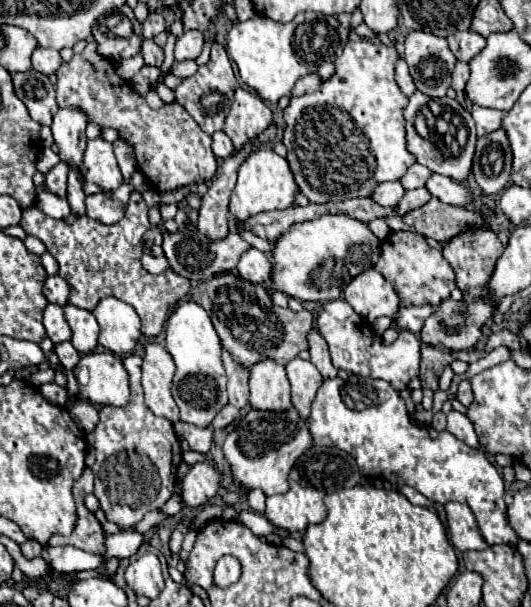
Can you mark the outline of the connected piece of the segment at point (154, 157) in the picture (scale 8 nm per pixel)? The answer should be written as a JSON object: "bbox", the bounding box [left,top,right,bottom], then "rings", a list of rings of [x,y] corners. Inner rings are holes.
{"bbox":[57,42,217,192],"rings":[[[91,42],[85,46],[85,50],[81,54],[75,54],[69,62],[63,62],[61,68],[57,70],[57,104],[59,108],[77,108],[81,110],[89,122],[101,126],[101,128],[115,128],[119,132],[119,138],[129,142],[133,146],[135,152],[135,160],[137,166],[141,168],[141,172],[147,176],[147,180],[151,182],[151,186],[157,192],[169,192],[169,190],[177,190],[181,186],[193,184],[193,182],[207,182],[215,176],[217,172],[217,160],[215,154],[211,150],[211,136],[207,132],[203,132],[195,120],[187,114],[187,110],[177,104],[165,104],[159,110],[153,110],[147,106],[145,96],[139,96],[131,82],[123,80],[117,70],[115,70],[115,62],[107,60],[105,56],[99,56],[97,52],[97,44]]]}

